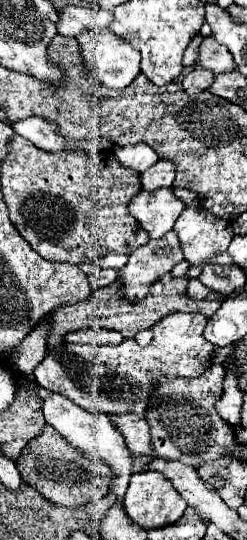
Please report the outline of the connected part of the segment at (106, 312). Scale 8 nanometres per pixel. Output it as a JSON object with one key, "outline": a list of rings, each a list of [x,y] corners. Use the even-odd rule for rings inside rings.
{"outline":[[[165,273],[163,277],[159,277],[151,285],[149,295],[141,301],[135,301],[135,303],[131,303],[123,297],[121,285],[117,281],[109,287],[97,289],[87,301],[81,301],[75,305],[65,305],[65,307],[59,307],[53,313],[49,313],[49,319],[51,319],[51,333],[47,337],[49,349],[53,349],[55,345],[61,345],[65,333],[79,331],[85,327],[103,327],[103,329],[119,331],[123,337],[135,337],[139,331],[151,329],[151,325],[159,323],[163,317],[167,317],[171,313],[183,311],[183,313],[203,313],[203,315],[211,317],[221,307],[221,301],[193,301],[193,299],[189,299],[185,295],[185,285],[187,285],[187,275],[171,277],[171,273]]]}

